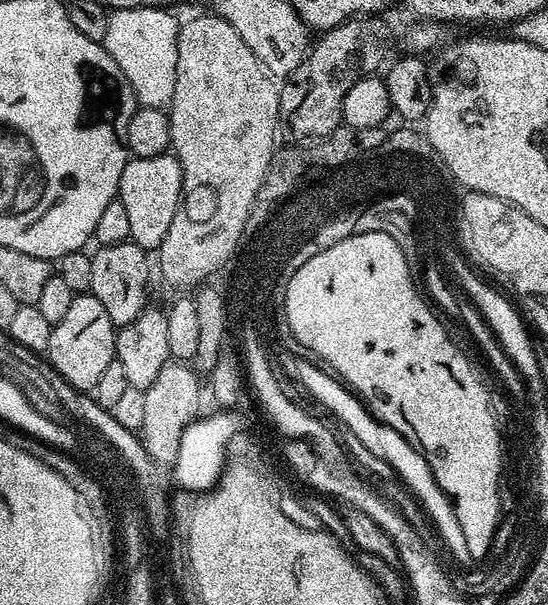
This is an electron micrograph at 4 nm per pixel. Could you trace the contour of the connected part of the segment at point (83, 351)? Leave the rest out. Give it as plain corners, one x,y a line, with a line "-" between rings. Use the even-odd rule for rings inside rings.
78,294
70,302
70,310
66,310
66,318
52,325
47,363
77,392
91,393
92,388
98,386
98,378
102,378
106,366
116,359
117,331
117,325
113,324
98,298
91,294

